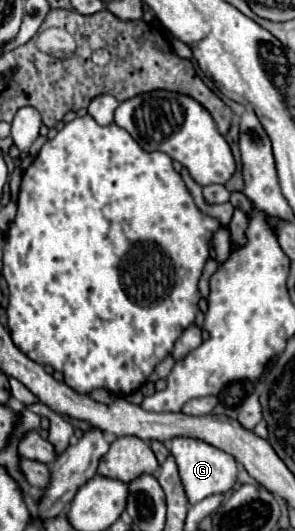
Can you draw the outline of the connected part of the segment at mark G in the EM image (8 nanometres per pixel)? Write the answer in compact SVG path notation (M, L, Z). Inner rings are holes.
M174 438L170 444L170 454L176 460L178 474L180 474L180 480L182 480L182 486L184 486L184 492L186 492L186 498L190 504L196 504L196 502L204 500L206 496L212 496L218 492L228 492L236 482L236 474L238 474L236 460L230 454L226 454L214 446L204 444L202 440Z

